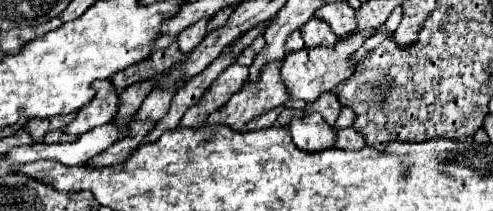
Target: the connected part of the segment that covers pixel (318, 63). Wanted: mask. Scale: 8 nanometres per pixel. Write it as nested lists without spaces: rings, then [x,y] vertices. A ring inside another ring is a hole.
[[[362,32],[360,36],[352,36],[352,40],[348,40],[348,44],[344,44],[344,38],[342,38],[342,40],[338,40],[338,44],[334,48],[324,48],[324,46],[320,46],[320,48],[302,48],[302,50],[286,54],[284,60],[282,60],[280,74],[282,74],[284,86],[290,94],[290,100],[312,102],[320,94],[334,90],[342,80],[346,80],[354,72],[354,68],[348,64],[348,56],[352,52],[356,52],[364,44],[364,40],[372,34],[374,32]]]

